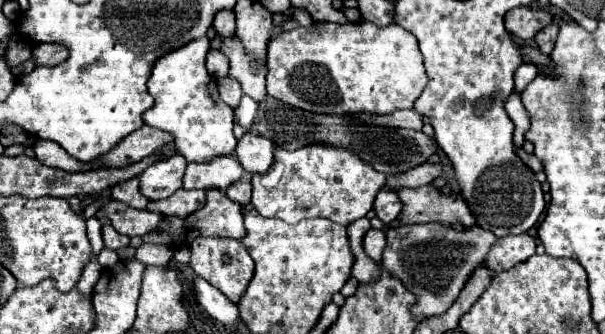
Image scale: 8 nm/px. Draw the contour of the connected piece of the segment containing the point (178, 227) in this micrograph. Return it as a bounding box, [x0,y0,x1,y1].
[143,189,245,249]

